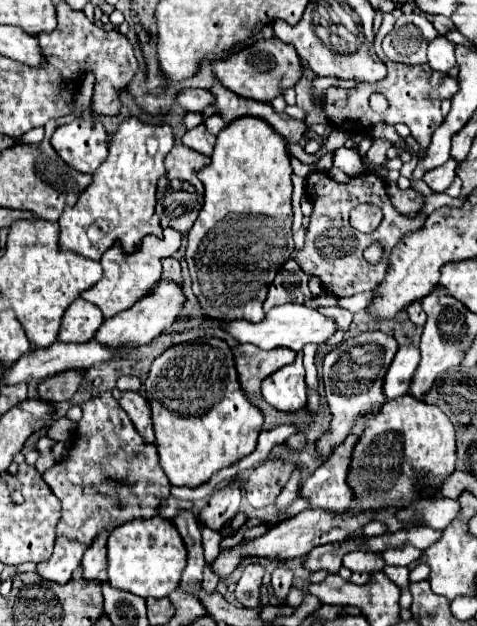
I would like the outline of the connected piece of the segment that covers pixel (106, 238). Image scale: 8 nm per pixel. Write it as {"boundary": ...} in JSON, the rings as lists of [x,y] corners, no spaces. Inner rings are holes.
{"boundary":[[[128,117],[110,141],[110,155],[94,173],[94,183],[82,193],[82,199],[66,209],[58,221],[62,251],[72,251],[88,259],[100,261],[102,253],[120,243],[124,253],[134,253],[146,235],[162,237],[156,215],[156,183],[166,175],[164,157],[174,145],[168,125],[142,123]]]}

